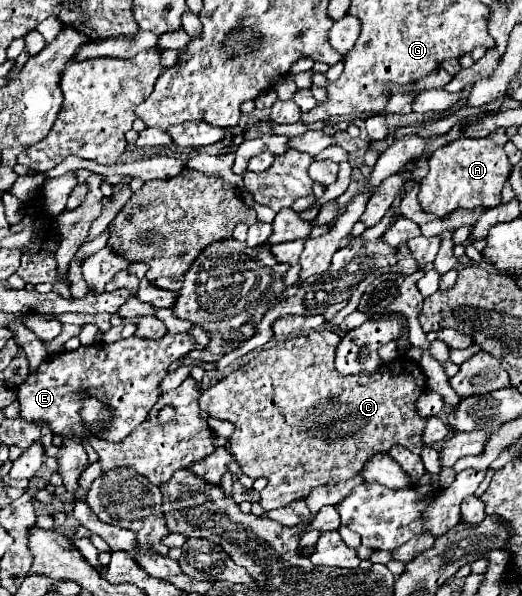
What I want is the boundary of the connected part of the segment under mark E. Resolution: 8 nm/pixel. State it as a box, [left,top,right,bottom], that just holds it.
[18,333,194,493]

